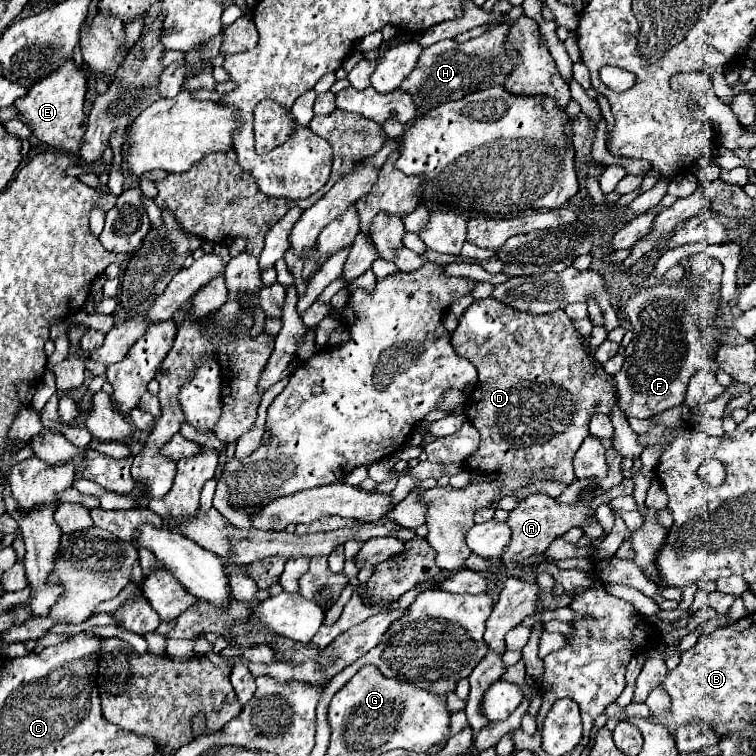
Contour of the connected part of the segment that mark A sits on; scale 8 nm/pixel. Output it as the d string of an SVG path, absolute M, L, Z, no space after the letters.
M624 478L618 486L608 490L607 493L603 493L599 499L593 499L587 505L583 505L581 501L577 501L577 503L557 503L553 497L549 497L545 493L535 493L535 495L529 495L525 499L519 499L517 507L513 511L509 511L507 525L511 527L511 541L509 541L509 545L507 545L505 553L503 553L503 561L505 563L509 563L509 561L523 561L529 555L543 553L553 539L561 537L563 533L567 533L573 527L581 527L584 535L590 539L599 539L603 533L603 528L599 522L597 523L596 519L591 518L589 509L597 507L599 503L605 503L605 501L608 503L619 496L632 495L634 489L633 479Z

